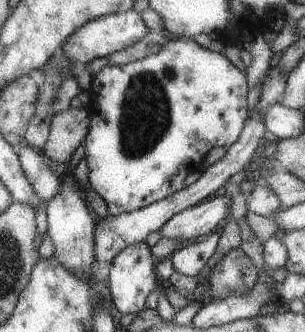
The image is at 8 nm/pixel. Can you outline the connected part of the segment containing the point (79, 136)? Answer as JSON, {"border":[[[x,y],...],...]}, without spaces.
{"border":[[[85,107],[67,109],[52,118],[51,135],[44,146],[43,155],[49,163],[55,162],[61,168],[69,165],[71,157],[86,139],[89,132],[89,115]]]}

